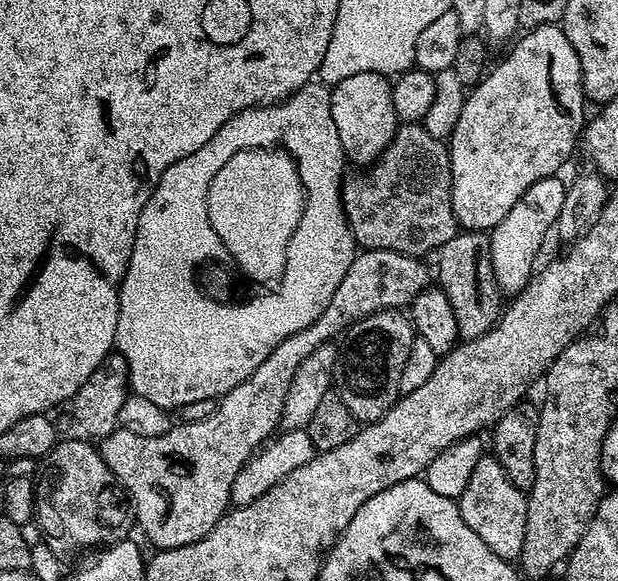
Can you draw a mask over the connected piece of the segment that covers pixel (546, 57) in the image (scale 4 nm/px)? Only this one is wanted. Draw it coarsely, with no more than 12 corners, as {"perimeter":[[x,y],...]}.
{"perimeter":[[561,25],[467,93],[452,208],[493,230],[557,175],[588,118]]}

